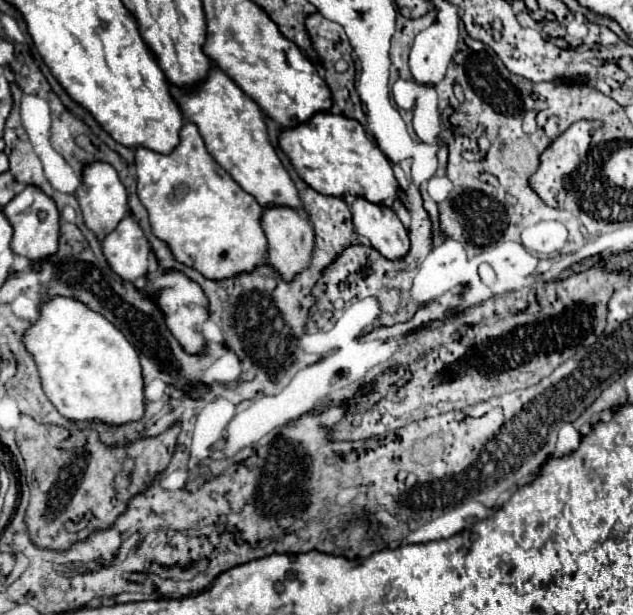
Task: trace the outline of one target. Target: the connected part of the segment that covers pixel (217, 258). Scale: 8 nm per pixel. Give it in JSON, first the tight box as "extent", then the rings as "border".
{"extent":[135,122,267,280],"border":[[[187,122],[179,132],[179,144],[171,154],[159,154],[149,148],[135,148],[137,168],[137,196],[149,212],[153,234],[165,240],[175,258],[187,266],[195,266],[203,276],[211,280],[223,280],[241,272],[251,272],[255,266],[265,264],[267,240],[261,228],[261,204],[245,192],[207,152],[205,142],[193,122]]]}

